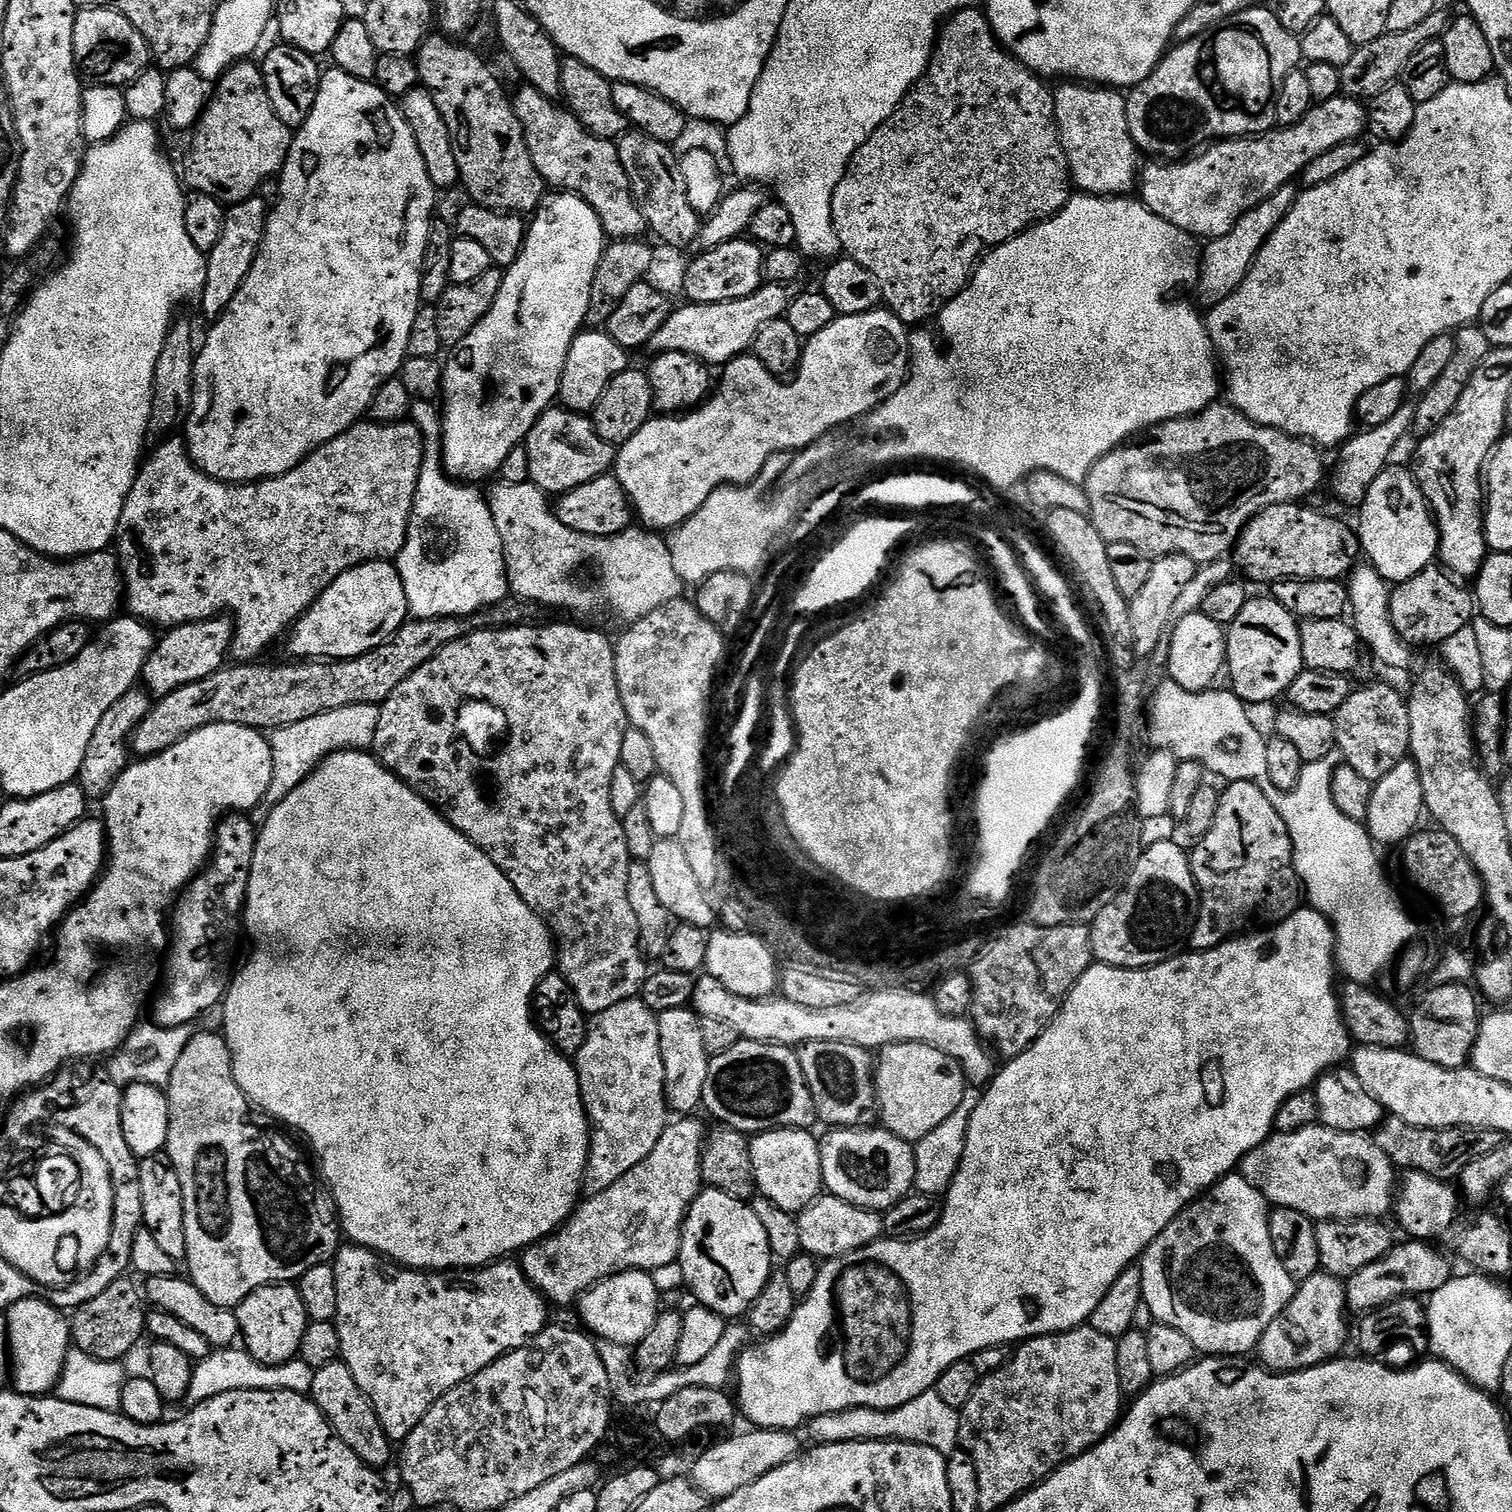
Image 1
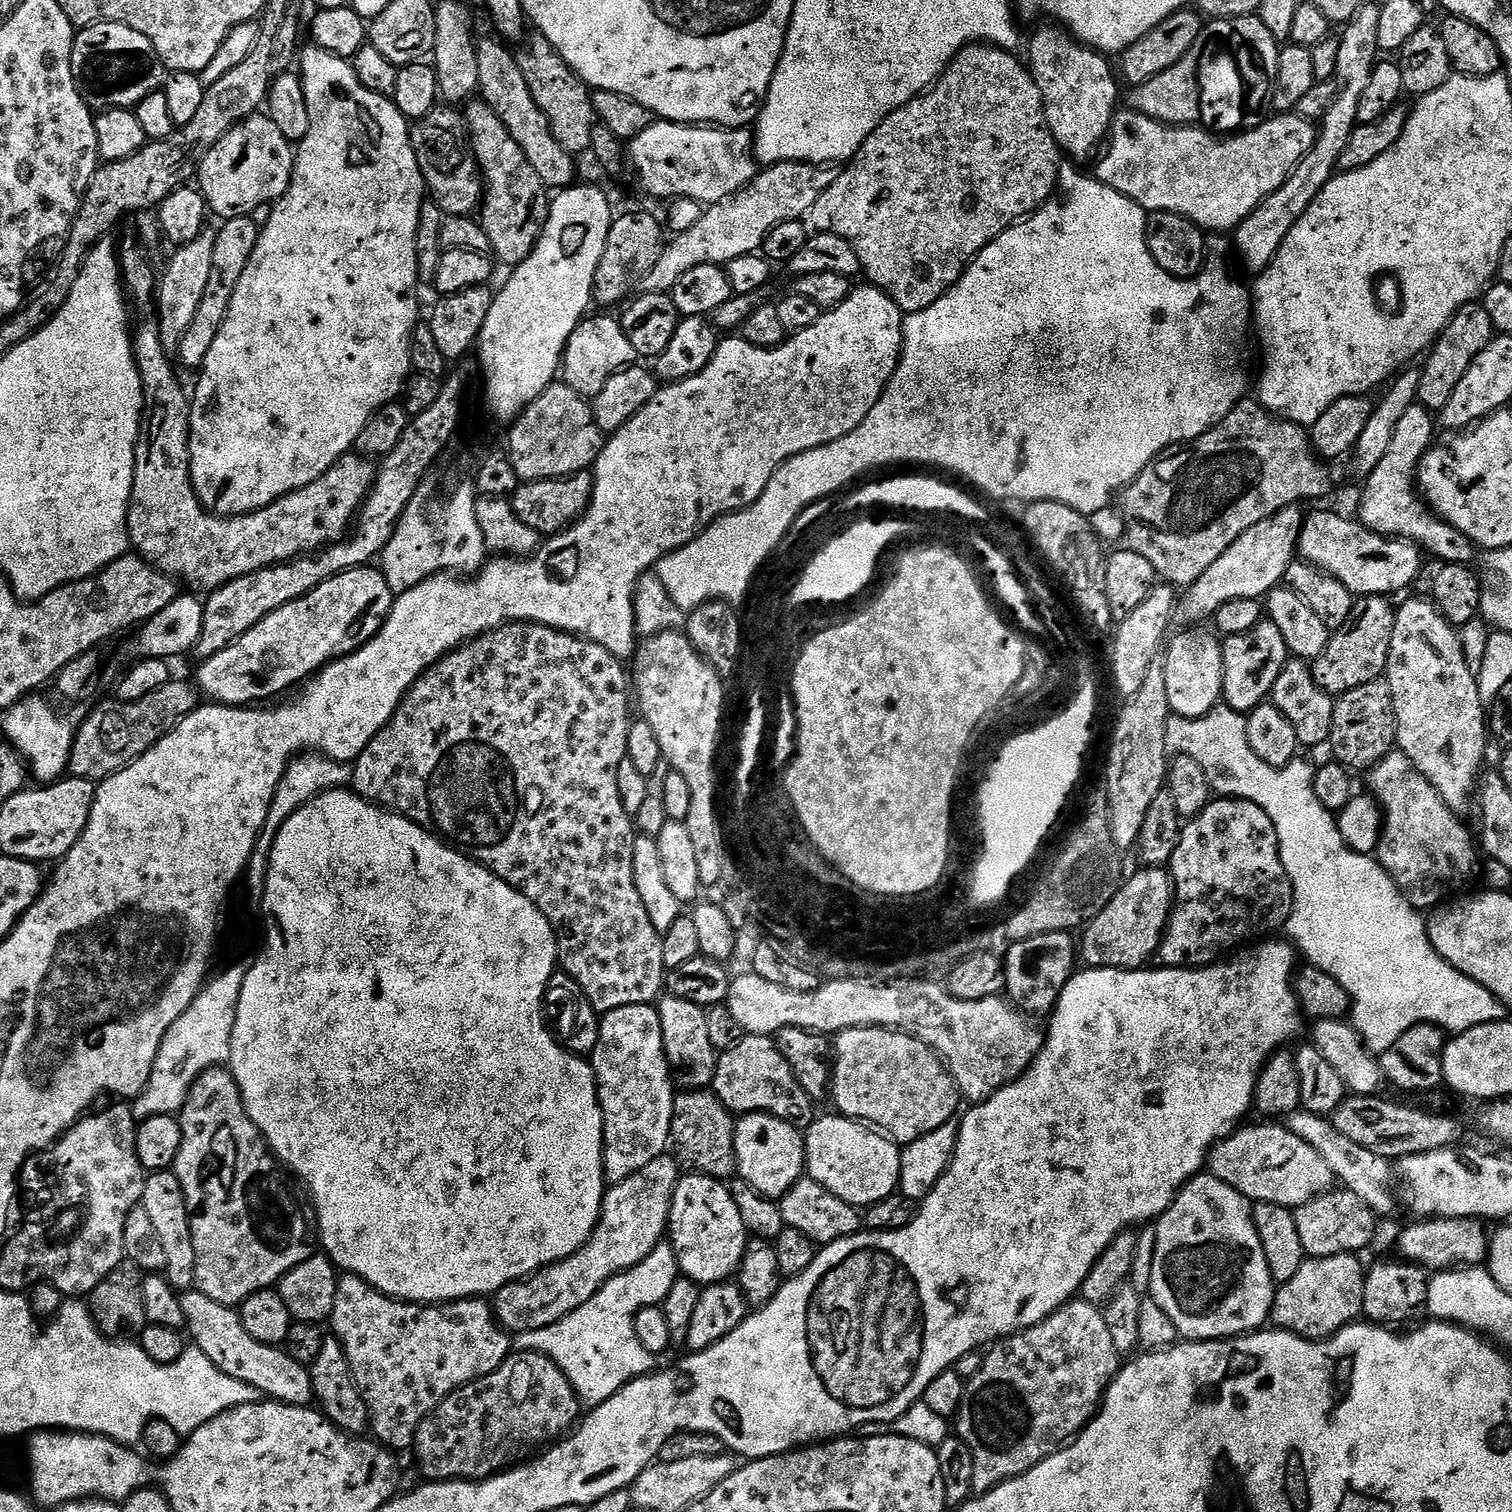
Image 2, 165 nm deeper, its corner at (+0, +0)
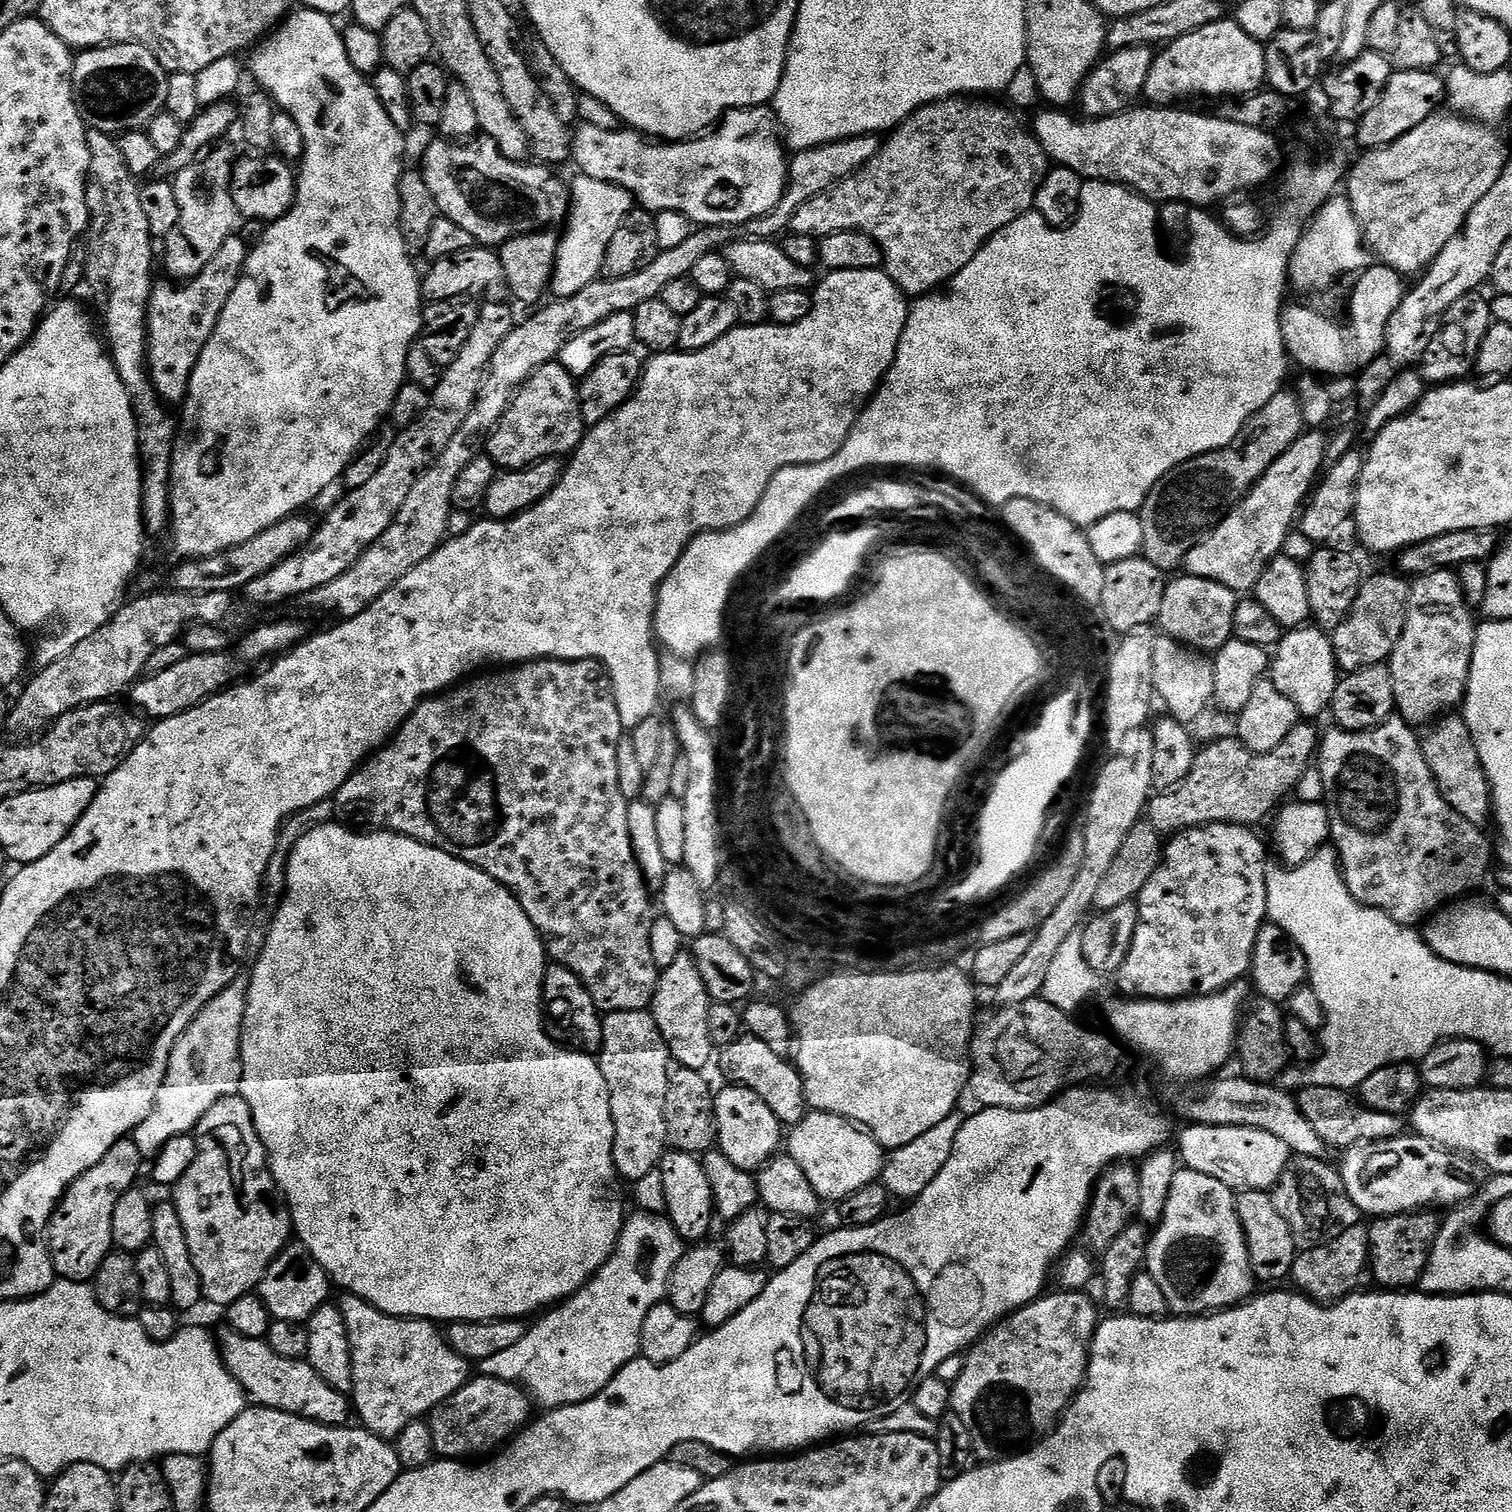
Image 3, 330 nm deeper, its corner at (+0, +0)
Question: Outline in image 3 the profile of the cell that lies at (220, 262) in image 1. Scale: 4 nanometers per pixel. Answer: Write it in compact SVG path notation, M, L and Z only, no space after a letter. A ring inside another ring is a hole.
M233 234L222 242L222 250L210 258L210 266L202 270L194 279L184 283L171 279L157 279L152 285L150 302L148 303L148 373L152 375L152 385L156 393L169 405L180 406L188 398L190 378L194 374L194 366L198 366L198 358L202 358L202 350L206 350L206 342L210 342L210 334L214 334L214 326L218 326L218 318L222 318L222 310L226 310L226 302L230 302L230 294L234 294L234 286L244 276L244 267L250 251L249 241L243 235Z

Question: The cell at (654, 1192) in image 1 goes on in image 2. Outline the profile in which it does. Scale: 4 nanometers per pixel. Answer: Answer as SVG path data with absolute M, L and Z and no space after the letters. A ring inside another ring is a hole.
M665 1154L654 1158L650 1166L642 1166L638 1174L630 1174L630 1178L611 1185L605 1191L595 1230L577 1252L495 1292L494 1311L501 1328L515 1334L554 1326L554 1322L578 1310L582 1302L590 1302L607 1280L627 1268L638 1266L638 1262L642 1262L642 1258L650 1255L654 1246L665 1239L672 1195L681 1175L681 1165L671 1155Z

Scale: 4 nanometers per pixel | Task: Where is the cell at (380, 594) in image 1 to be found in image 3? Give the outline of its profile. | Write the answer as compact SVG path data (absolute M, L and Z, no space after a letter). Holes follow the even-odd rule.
M272 620L269 624L260 624L253 632L245 634L244 641L236 648L237 657L231 656L231 651L228 650L191 653L182 658L182 662L170 666L170 670L154 672L137 680L130 689L130 697L132 696L133 702L137 704L135 707L145 717L152 716L153 721L177 716L186 710L196 708L209 696L215 696L229 687L239 677L236 675L240 672L240 660L244 664L263 665L295 648L305 636L306 631L304 632L303 626L296 620Z

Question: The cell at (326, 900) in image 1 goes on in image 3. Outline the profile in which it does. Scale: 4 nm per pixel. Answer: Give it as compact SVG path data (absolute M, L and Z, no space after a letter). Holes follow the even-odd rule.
M340 822L317 824L297 842L292 853L286 858L288 889L285 890L284 901L268 928L268 937L265 938L264 949L256 960L256 969L248 980L248 1001L240 1035L242 1082L239 1095L243 1096L250 1106L254 1126L265 1150L268 1151L268 1166L272 1169L272 1177L276 1179L276 1187L280 1189L292 1214L295 1239L308 1248L310 1254L314 1254L314 1258L320 1263L322 1270L328 1272L337 1289L344 1288L340 1290L370 1302L387 1316L406 1316L414 1320L455 1322L515 1320L532 1315L535 1317L567 1300L583 1284L588 1283L592 1275L612 1257L620 1231L624 1229L626 1211L624 1212L624 1196L620 1193L622 1181L616 1174L612 1153L616 1131L614 1118L610 1114L610 1090L606 1086L606 1078L602 1078L600 1065L591 1055L573 1052L571 1048L561 1046L550 1035L546 1027L546 1013L542 1007L546 967L544 942L530 918L526 918L526 910L522 910L520 903L512 897L511 890L503 888L494 878L490 878L490 874L478 870L473 864L467 864L465 860L418 842L410 836L401 836L398 832L387 830L351 832L348 828L351 827Z

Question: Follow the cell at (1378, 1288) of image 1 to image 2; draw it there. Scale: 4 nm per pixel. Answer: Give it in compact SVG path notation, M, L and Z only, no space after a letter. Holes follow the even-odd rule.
M1420 1218L1417 1224L1408 1224L1396 1240L1396 1248L1401 1257L1410 1264L1440 1273L1461 1266L1480 1266L1488 1258L1490 1232L1483 1220L1454 1220L1451 1218Z

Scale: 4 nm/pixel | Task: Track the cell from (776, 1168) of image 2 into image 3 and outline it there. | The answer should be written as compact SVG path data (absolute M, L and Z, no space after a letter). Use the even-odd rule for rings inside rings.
M724 1086L724 1088L715 1093L716 1097L716 1142L718 1150L734 1162L742 1170L753 1174L760 1171L773 1156L777 1155L782 1148L782 1125L780 1120L754 1094L754 1090L741 1088L739 1086Z

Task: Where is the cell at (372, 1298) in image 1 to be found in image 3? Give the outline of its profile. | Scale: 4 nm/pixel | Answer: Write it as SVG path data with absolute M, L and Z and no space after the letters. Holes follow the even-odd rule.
M351 1294L341 1295L341 1300L338 1300L338 1307L340 1313L346 1318L346 1330L350 1334L350 1350L352 1351L352 1365L354 1366L354 1382L352 1383L352 1390L350 1393L351 1403L354 1405L355 1415L360 1416L359 1423L368 1431L372 1432L376 1436L382 1437L383 1440L392 1442L395 1441L397 1436L402 1434L402 1430L406 1430L406 1426L410 1426L410 1422L415 1420L423 1420L431 1412L433 1412L438 1405L442 1402L446 1402L446 1398L450 1398L450 1394L454 1394L458 1390L462 1390L462 1386L468 1383L470 1379L470 1362L458 1354L452 1345L448 1343L447 1335L443 1331L440 1332L435 1323L430 1320L414 1320L406 1316L387 1316L384 1312L378 1311L370 1302L366 1302L362 1298L353 1296Z

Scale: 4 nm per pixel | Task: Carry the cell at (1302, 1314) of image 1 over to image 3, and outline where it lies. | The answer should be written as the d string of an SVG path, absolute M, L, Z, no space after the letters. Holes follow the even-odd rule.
M1363 1223L1355 1224L1350 1230L1338 1234L1329 1244L1317 1248L1305 1248L1297 1255L1290 1277L1303 1295L1321 1304L1331 1304L1353 1292L1361 1291L1360 1284L1370 1276L1368 1263L1368 1229Z

